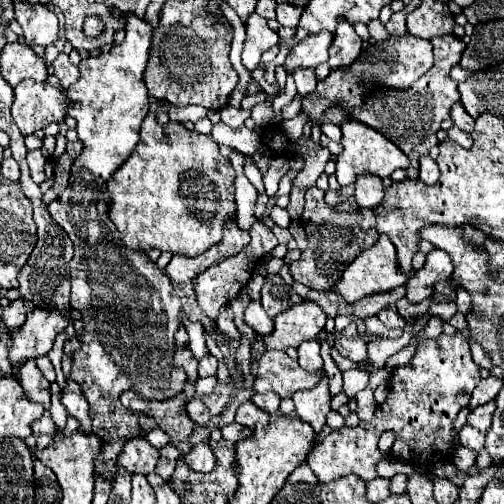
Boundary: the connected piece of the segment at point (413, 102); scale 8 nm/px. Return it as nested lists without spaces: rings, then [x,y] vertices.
[[[441,36],[431,40],[431,44],[435,64],[427,74],[423,74],[423,80],[419,80],[419,84],[413,84],[413,88],[407,92],[379,92],[379,96],[371,96],[371,100],[367,100],[367,106],[363,106],[361,112],[353,112],[359,122],[387,136],[409,156],[411,166],[407,168],[407,178],[419,176],[419,158],[429,154],[429,150],[439,142],[435,134],[441,128],[441,122],[449,118],[451,106],[459,100],[459,90],[457,84],[451,80],[449,70],[459,64],[465,42],[455,36]]]

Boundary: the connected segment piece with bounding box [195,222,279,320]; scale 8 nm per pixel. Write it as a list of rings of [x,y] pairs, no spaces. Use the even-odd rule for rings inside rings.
[[[255,222],[255,224],[251,226],[249,234],[251,234],[251,242],[249,242],[239,254],[235,254],[235,256],[231,256],[231,258],[219,262],[219,264],[207,268],[207,270],[201,272],[201,274],[197,276],[197,280],[195,280],[197,300],[199,300],[201,308],[203,308],[203,312],[205,312],[209,318],[213,318],[213,320],[217,318],[219,308],[225,306],[225,304],[229,304],[229,302],[239,294],[239,290],[249,282],[249,278],[251,278],[253,270],[257,268],[257,264],[261,262],[261,258],[263,258],[267,252],[271,252],[271,250],[279,244],[277,238],[273,236],[273,232],[271,232],[263,222]]]

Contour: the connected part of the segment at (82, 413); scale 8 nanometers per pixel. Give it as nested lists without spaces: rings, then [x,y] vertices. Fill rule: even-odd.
[[[67,378],[67,382],[65,382],[63,394],[61,394],[61,404],[67,408],[67,412],[73,418],[77,418],[81,422],[81,430],[89,434],[91,432],[91,418],[87,416],[89,404],[81,392],[81,386],[71,378]]]

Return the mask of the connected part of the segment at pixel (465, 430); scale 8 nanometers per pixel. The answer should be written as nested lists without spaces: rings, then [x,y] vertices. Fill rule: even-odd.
[[[465,424],[465,426],[461,428],[461,432],[459,432],[459,438],[461,438],[461,444],[463,444],[463,446],[467,446],[467,448],[479,452],[479,450],[483,448],[485,434],[479,432],[477,428],[473,428],[471,424]]]

